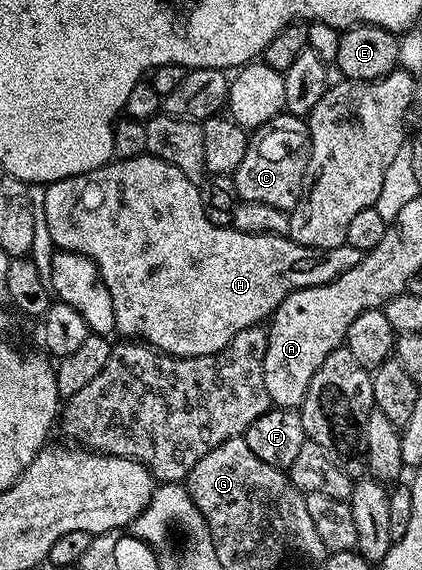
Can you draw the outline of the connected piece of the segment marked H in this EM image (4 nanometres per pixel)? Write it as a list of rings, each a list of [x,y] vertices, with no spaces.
[[[138,155],[132,159],[115,159],[103,167],[93,169],[89,173],[74,175],[68,179],[62,179],[56,183],[46,184],[45,193],[45,222],[49,229],[49,237],[54,246],[60,251],[72,251],[78,255],[89,257],[94,261],[99,271],[99,280],[109,289],[109,297],[113,297],[113,317],[115,318],[115,330],[120,336],[134,337],[136,340],[149,343],[166,355],[180,355],[180,357],[197,357],[198,355],[212,355],[229,341],[237,333],[241,333],[250,327],[258,327],[264,321],[270,320],[275,310],[289,297],[289,293],[320,287],[326,283],[334,283],[341,273],[349,273],[353,265],[363,260],[364,252],[353,249],[348,243],[337,245],[333,249],[313,249],[309,245],[294,243],[287,235],[258,235],[257,233],[245,233],[236,227],[218,227],[205,217],[205,209],[201,209],[201,193],[198,186],[181,169],[161,161],[155,155]]]

